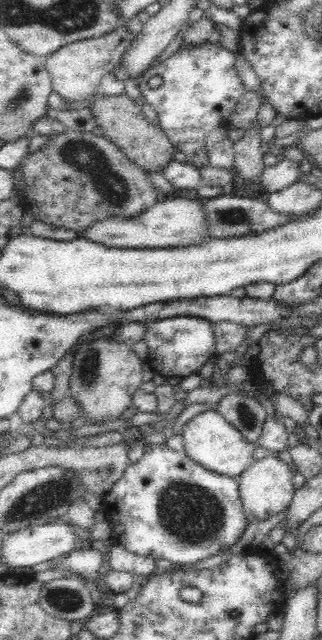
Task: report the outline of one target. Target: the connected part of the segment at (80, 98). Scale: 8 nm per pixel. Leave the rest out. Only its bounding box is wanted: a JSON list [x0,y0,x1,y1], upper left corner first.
[45,25,133,103]

